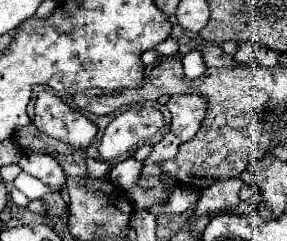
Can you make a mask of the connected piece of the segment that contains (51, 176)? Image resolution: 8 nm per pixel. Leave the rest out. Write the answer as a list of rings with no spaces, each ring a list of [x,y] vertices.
[[[30,151],[30,153],[22,155],[18,165],[22,167],[22,171],[30,173],[32,177],[40,179],[42,183],[46,183],[50,187],[66,185],[66,173],[52,155],[46,155],[42,151]]]

